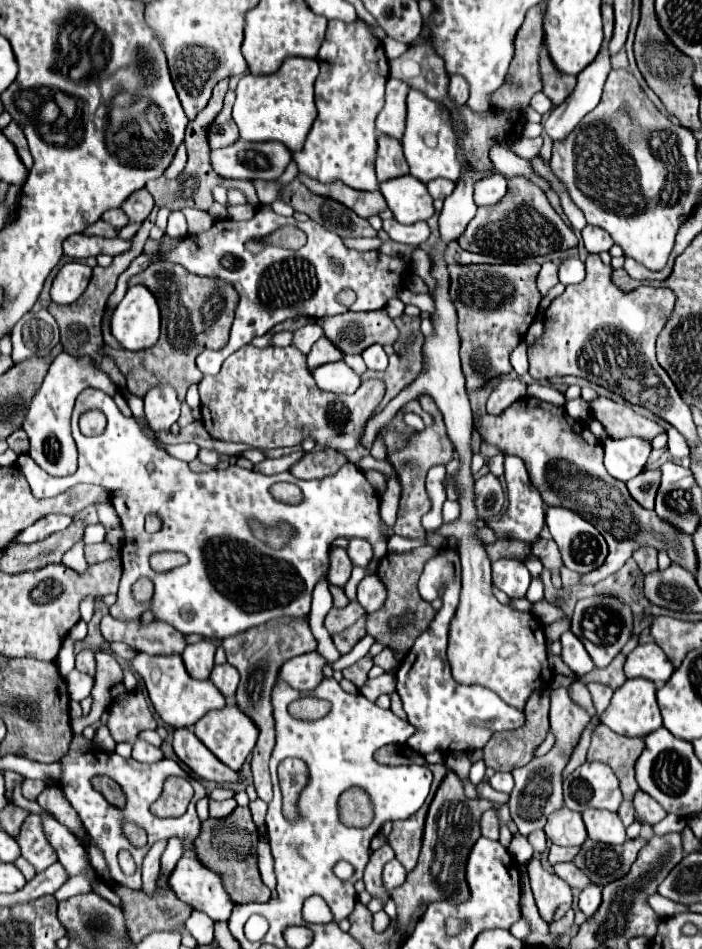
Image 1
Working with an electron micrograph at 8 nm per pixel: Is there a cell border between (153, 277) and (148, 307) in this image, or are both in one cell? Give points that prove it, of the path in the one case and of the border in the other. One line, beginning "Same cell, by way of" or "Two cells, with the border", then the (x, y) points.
Two cells, with the border (123, 349), (134, 352), (152, 349), (158, 343), (161, 336), (161, 309), (159, 309), (157, 298), (145, 285), (129, 285)

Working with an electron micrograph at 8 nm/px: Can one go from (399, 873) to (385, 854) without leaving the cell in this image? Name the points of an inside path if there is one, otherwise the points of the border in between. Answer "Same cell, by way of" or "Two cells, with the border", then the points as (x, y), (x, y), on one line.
Two cells, with the border (389, 895), (386, 894), (384, 885), (382, 884), (382, 872), (385, 868), (385, 865), (389, 863), (389, 861), (392, 861), (394, 858), (396, 858)

